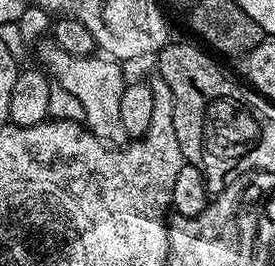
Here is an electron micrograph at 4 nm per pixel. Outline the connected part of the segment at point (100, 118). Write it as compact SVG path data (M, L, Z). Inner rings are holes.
M51 39L42 40L35 50L40 61L55 77L56 86L79 98L79 103L84 107L84 122L89 130L104 142L116 142L113 140L121 135L120 102L127 82L122 69L124 66L118 60L103 55L81 56L67 53Z

